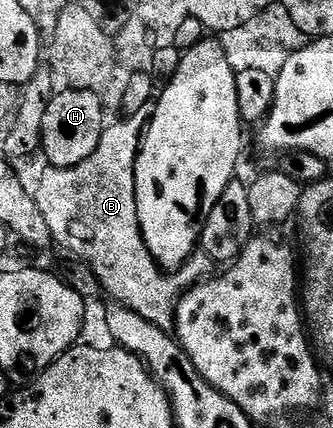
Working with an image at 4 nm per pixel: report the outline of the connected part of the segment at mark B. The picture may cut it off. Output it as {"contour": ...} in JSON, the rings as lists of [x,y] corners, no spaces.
{"contour":[[[140,107],[136,115],[124,119],[121,123],[105,126],[102,137],[98,141],[98,149],[73,167],[49,166],[42,175],[36,196],[38,209],[42,209],[42,217],[46,217],[46,225],[50,225],[52,242],[58,248],[65,247],[70,254],[81,263],[87,263],[100,279],[100,286],[107,296],[119,306],[138,313],[144,320],[158,325],[163,331],[171,332],[175,328],[175,309],[185,290],[196,286],[199,282],[215,274],[216,262],[202,249],[195,249],[185,263],[172,274],[157,266],[148,247],[144,244],[142,229],[139,227],[138,209],[135,203],[135,169],[136,158],[139,157],[142,136],[149,122],[150,111]]]}

